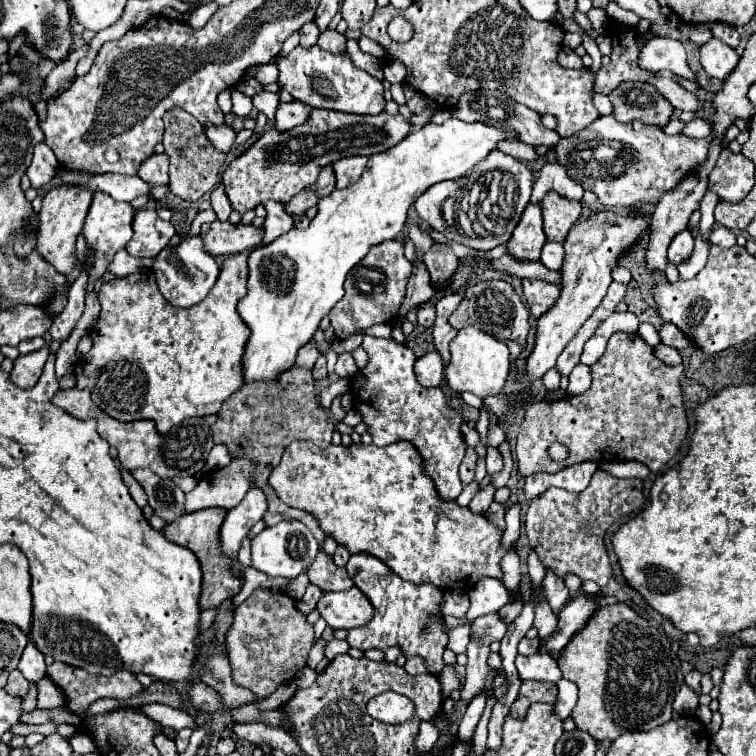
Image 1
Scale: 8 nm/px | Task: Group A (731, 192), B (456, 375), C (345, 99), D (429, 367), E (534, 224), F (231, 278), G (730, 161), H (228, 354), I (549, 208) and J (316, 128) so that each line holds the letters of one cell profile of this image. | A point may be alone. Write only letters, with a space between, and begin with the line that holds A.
A G
B
C
D
E
F H
I
J

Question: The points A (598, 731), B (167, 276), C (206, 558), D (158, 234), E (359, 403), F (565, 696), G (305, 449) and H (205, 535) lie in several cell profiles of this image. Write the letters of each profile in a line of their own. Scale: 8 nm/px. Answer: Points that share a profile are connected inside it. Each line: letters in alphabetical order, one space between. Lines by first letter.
A
B
C H
D
E
F
G

